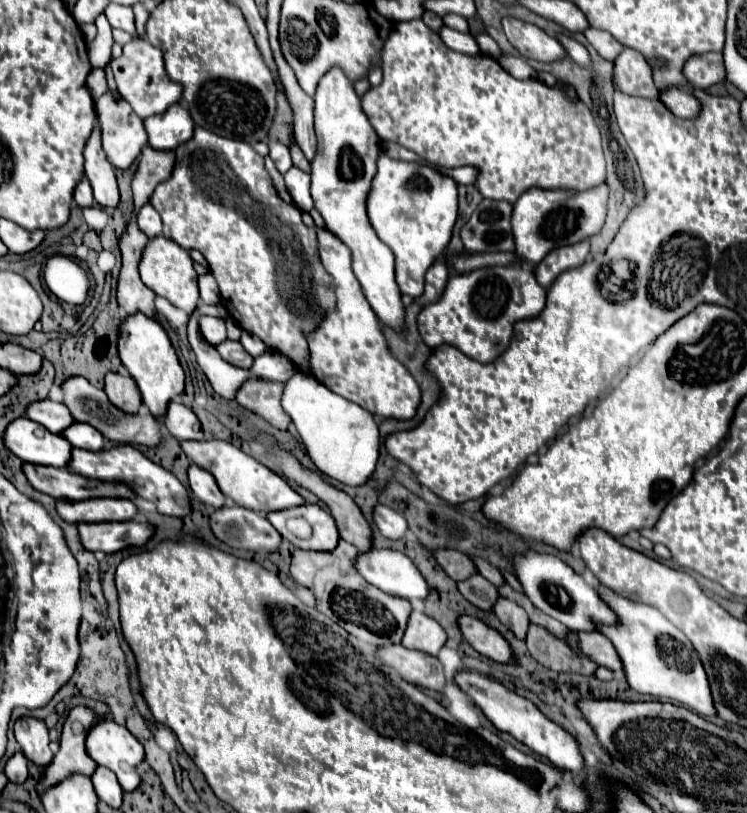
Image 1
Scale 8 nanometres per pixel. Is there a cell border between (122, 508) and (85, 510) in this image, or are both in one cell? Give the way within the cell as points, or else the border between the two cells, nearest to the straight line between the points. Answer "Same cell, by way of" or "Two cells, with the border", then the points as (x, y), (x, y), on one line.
Same cell, by way of (103, 510)

